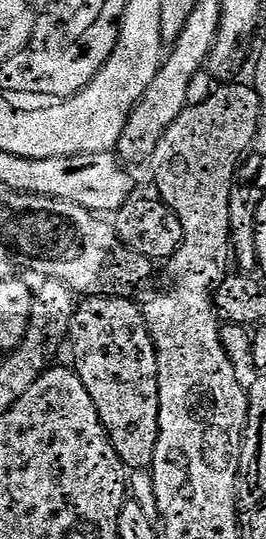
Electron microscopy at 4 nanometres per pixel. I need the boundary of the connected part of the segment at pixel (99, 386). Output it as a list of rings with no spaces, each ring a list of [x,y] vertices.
[[[84,298],[76,306],[71,319],[70,345],[71,355],[75,358],[73,370],[81,377],[85,389],[89,389],[89,397],[93,397],[93,405],[97,405],[97,413],[107,430],[107,440],[113,445],[124,468],[131,471],[150,468],[159,432],[159,386],[155,346],[140,304],[131,299]]]

